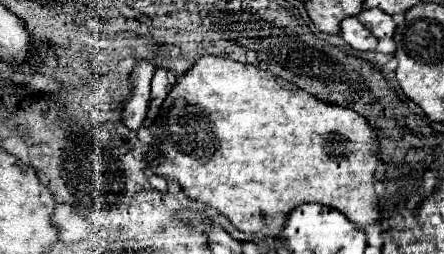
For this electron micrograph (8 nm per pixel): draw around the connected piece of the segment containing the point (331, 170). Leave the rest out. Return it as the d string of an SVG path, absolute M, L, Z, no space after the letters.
M201 56L179 80L177 84L171 86L167 98L163 100L161 108L159 108L159 116L153 120L153 124L149 126L149 132L155 138L155 148L159 152L159 166L155 168L157 176L163 176L165 180L175 180L177 184L181 184L183 192L209 206L215 208L219 214L227 216L233 226L241 232L247 234L261 234L261 236L277 236L283 228L285 216L297 206L297 204L305 204L305 202L317 202L317 204L325 204L331 208L337 208L339 212L343 212L347 216L347 220L355 222L357 228L363 228L367 224L375 224L379 220L379 212L375 210L377 206L377 194L373 188L375 182L375 166L379 162L377 158L377 142L375 142L375 132L371 130L371 126L367 124L367 120L363 116L359 116L355 110L347 108L347 106L339 106L339 104L329 104L319 100L317 96L301 90L299 86L277 78L253 64L243 64L243 62L235 62L231 58L221 58L221 56Z

